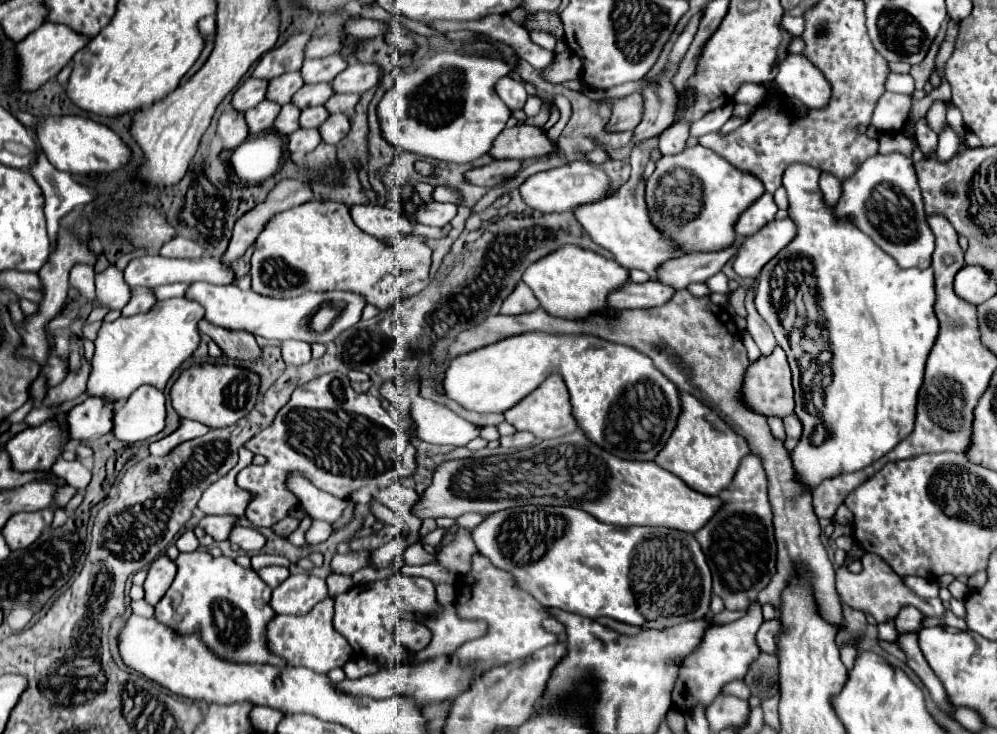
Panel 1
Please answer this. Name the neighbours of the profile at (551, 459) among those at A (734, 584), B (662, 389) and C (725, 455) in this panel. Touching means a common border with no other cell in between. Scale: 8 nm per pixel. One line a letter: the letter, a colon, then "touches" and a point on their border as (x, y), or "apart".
A: touches (711, 516)
B: touches (610, 451)
C: touches (683, 481)

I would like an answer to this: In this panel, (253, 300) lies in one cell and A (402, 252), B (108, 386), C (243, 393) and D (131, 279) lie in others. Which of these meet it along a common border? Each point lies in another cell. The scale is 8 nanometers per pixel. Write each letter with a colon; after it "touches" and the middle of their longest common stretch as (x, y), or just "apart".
A: touches (311, 291)
B: touches (198, 302)
C: apart
D: touches (213, 283)

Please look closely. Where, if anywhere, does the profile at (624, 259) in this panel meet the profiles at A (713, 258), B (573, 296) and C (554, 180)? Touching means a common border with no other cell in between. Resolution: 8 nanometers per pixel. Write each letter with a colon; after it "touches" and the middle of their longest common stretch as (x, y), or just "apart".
A: touches (667, 262)
B: touches (622, 266)
C: touches (593, 202)

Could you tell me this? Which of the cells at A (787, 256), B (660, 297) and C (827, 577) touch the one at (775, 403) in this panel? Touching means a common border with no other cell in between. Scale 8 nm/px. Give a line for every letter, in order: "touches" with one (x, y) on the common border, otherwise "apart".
A: touches (790, 376)
B: apart
C: touches (743, 398)

